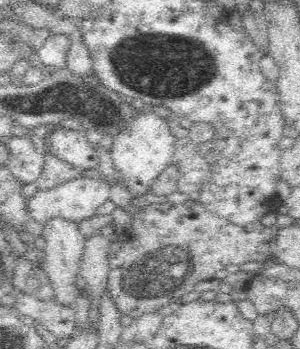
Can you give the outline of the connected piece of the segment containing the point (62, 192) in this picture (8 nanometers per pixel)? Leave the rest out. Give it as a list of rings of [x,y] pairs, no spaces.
[[[79,177],[62,182],[52,189],[36,191],[32,201],[28,201],[30,217],[42,225],[52,217],[62,217],[68,222],[79,225],[82,221],[97,216],[97,211],[104,208],[104,203],[110,199],[110,194],[111,182],[106,177]]]

